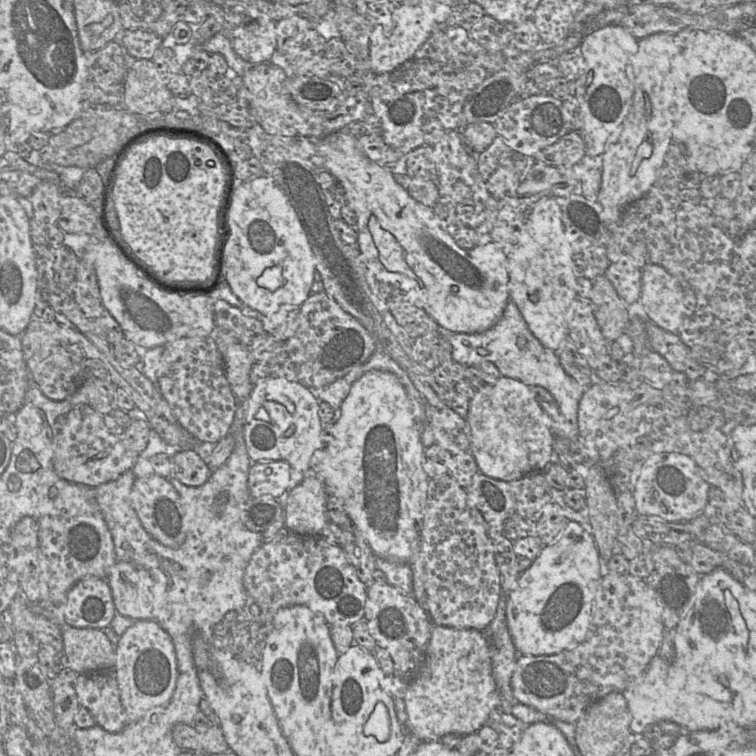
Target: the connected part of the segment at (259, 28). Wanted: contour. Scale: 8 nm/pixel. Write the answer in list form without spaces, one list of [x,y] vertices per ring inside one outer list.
[[[268,16],[249,20],[227,34],[232,47],[239,57],[249,63],[270,62],[277,50],[277,22]]]

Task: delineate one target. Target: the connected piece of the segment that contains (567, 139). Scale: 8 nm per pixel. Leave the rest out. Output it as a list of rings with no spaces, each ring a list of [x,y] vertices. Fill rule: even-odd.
[[[570,131],[554,144],[542,149],[534,160],[544,164],[572,168],[586,155],[586,144],[580,132]]]

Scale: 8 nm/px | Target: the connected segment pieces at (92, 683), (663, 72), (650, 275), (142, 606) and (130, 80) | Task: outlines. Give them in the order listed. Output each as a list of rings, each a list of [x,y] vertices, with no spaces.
[[[113,670],[79,673],[73,687],[80,706],[89,710],[97,725],[111,733],[126,727],[128,720]]]
[[[656,33],[638,41],[638,51],[631,61],[631,73],[635,78],[635,91],[642,90],[643,86],[665,87],[665,78],[670,77],[671,60],[682,50],[675,43],[675,34]]]
[[[647,264],[642,269],[640,301],[647,318],[658,327],[679,335],[683,316],[683,291],[664,267]]]
[[[117,561],[107,574],[116,613],[134,620],[156,620],[163,609],[163,586],[133,563]]]
[[[130,57],[130,69],[127,72],[122,105],[134,114],[149,114],[156,111],[178,111],[174,107],[175,96],[161,78],[161,73],[151,60]]]

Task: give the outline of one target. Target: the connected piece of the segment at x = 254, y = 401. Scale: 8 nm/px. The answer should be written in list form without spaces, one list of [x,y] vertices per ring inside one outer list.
[[[274,375],[256,382],[247,400],[244,441],[252,462],[284,460],[291,468],[308,474],[310,461],[322,447],[319,400],[314,390],[299,381]]]

